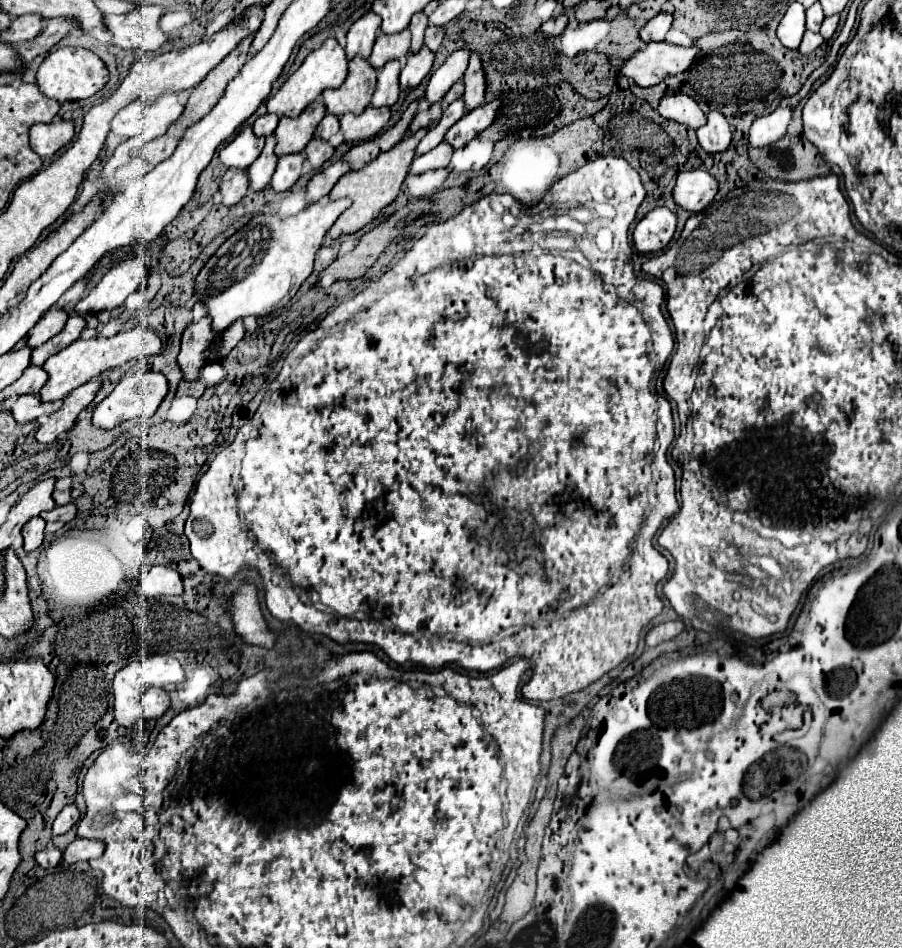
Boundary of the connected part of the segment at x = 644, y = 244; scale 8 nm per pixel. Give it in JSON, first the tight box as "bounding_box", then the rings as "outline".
{"bounding_box":[634,207,676,253],"outline":[[[656,207],[644,215],[634,229],[634,245],[640,253],[658,253],[666,249],[676,231],[676,215],[668,207]]]}

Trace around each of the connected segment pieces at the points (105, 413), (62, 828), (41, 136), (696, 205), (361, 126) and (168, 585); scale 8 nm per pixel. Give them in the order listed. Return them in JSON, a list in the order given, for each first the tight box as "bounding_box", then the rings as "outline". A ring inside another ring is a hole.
[{"bounding_box":[92,373,168,429],"outline":[[[126,373],[124,379],[116,385],[116,389],[104,401],[96,405],[92,423],[100,429],[114,429],[120,423],[136,419],[136,417],[150,419],[156,413],[158,405],[162,403],[166,391],[168,391],[168,381],[162,373]],[[154,389],[160,389],[160,391],[154,391]]]},{"bounding_box":[52,805,80,835],"outline":[[[66,805],[58,813],[58,817],[56,817],[54,825],[52,825],[52,835],[64,835],[64,833],[68,833],[78,823],[78,819],[80,819],[78,807],[76,805]]]},{"bounding_box":[30,121,74,159],"outline":[[[72,121],[38,123],[30,129],[30,145],[42,159],[52,157],[66,143],[70,143],[72,137],[74,137],[74,123]]]},{"bounding_box":[674,171,718,213],"outline":[[[686,171],[678,175],[674,201],[692,213],[700,213],[718,193],[718,179],[708,171]]]},{"bounding_box":[340,107,390,143],"outline":[[[366,107],[360,117],[352,117],[350,113],[340,117],[340,131],[344,133],[346,143],[362,143],[376,137],[388,123],[390,109],[388,107]]]},{"bounding_box":[140,567,182,597],"outline":[[[152,567],[150,571],[140,575],[140,593],[146,597],[158,595],[182,595],[182,579],[178,571],[168,567]]]}]

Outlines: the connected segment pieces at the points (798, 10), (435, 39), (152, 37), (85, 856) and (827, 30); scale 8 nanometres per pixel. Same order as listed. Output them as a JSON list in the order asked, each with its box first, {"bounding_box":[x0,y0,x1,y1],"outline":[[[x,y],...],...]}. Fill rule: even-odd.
[{"bounding_box":[778,1,806,49],"outline":[[[798,1],[790,3],[786,15],[782,17],[782,21],[778,25],[778,39],[782,41],[784,47],[788,47],[788,49],[798,49],[800,47],[804,31],[806,31],[804,23],[806,23],[804,7]]]},{"bounding_box":[424,27,444,53],"outline":[[[428,27],[426,29],[426,33],[424,33],[424,45],[434,53],[438,47],[440,47],[440,43],[442,43],[442,39],[444,39],[444,29],[440,27],[440,29],[436,29],[436,27]]]},{"bounding_box":[106,5,170,51],"outline":[[[138,5],[126,15],[108,15],[106,25],[112,31],[112,43],[132,51],[156,51],[168,43],[170,35],[160,29],[162,5]]]},{"bounding_box":[62,837,104,865],"outline":[[[76,837],[64,851],[62,861],[72,865],[78,861],[90,861],[94,857],[100,857],[104,853],[104,843],[102,841],[92,841],[92,839],[80,839]]]},{"bounding_box":[820,15,840,39],"outline":[[[838,15],[826,17],[826,19],[824,19],[824,23],[822,23],[822,29],[820,29],[820,35],[822,35],[824,39],[830,39],[830,37],[834,35],[836,27],[838,27],[838,21],[840,21],[840,17],[838,17]]]}]

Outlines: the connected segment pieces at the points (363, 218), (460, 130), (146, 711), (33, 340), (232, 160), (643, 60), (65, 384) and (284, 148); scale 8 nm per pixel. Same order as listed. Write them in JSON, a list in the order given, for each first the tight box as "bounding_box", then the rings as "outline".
[{"bounding_box":[324,129,428,245],"outline":[[[428,129],[416,131],[414,135],[402,139],[398,145],[394,145],[390,151],[380,153],[380,157],[376,157],[372,163],[368,163],[368,167],[360,169],[360,171],[348,171],[344,177],[340,177],[340,181],[334,185],[334,189],[330,191],[328,199],[336,201],[336,199],[350,199],[352,205],[338,217],[338,221],[330,227],[330,231],[324,237],[324,245],[330,245],[334,239],[342,237],[342,235],[350,235],[356,233],[360,229],[364,229],[366,225],[370,225],[374,221],[374,215],[382,209],[386,209],[398,195],[402,181],[406,179],[406,173],[410,169],[410,163],[414,159],[414,147],[420,143],[420,139],[426,135]]]},{"bounding_box":[444,101,500,149],"outline":[[[492,101],[492,103],[482,103],[480,107],[476,107],[474,111],[466,113],[452,129],[448,129],[448,133],[444,135],[444,141],[452,147],[452,149],[460,149],[466,143],[470,143],[476,135],[480,135],[492,121],[496,115],[500,101]]]},{"bounding_box":[142,687,170,719],"outline":[[[148,687],[142,695],[142,715],[144,719],[158,719],[170,707],[170,695],[162,687]]]},{"bounding_box":[14,307,68,351],"outline":[[[50,307],[50,309],[40,317],[40,321],[26,333],[26,337],[24,337],[20,343],[16,343],[14,351],[22,349],[22,347],[36,349],[36,347],[44,345],[48,339],[52,339],[54,335],[58,335],[58,333],[64,329],[66,319],[68,319],[68,315],[66,315],[64,311],[58,311],[56,307]]]},{"bounding_box":[218,129,264,171],"outline":[[[242,129],[218,155],[226,169],[246,171],[256,161],[264,147],[264,137],[256,137],[252,129]]]},{"bounding_box":[620,43,700,87],"outline":[[[648,43],[644,51],[624,61],[620,73],[634,79],[640,87],[654,87],[666,77],[684,73],[700,55],[700,47],[680,47],[672,43]]]},{"bounding_box":[40,327,162,401],"outline":[[[134,327],[130,331],[122,331],[122,333],[108,337],[108,339],[90,339],[90,341],[78,339],[72,345],[68,345],[66,349],[62,349],[60,353],[48,357],[48,361],[44,363],[44,369],[48,373],[48,381],[40,389],[40,399],[42,401],[64,399],[72,389],[92,381],[100,373],[114,369],[114,367],[120,367],[120,365],[124,365],[124,363],[128,363],[130,359],[136,359],[136,357],[158,355],[160,349],[162,349],[160,337],[148,327]]]},{"bounding_box":[274,97,326,157],"outline":[[[318,97],[316,101],[312,101],[312,105],[308,105],[304,109],[304,113],[300,113],[300,117],[296,117],[296,119],[282,117],[274,131],[274,135],[276,135],[274,153],[278,157],[290,155],[290,153],[300,153],[312,139],[316,125],[324,119],[324,115],[326,115],[324,103]]]}]

